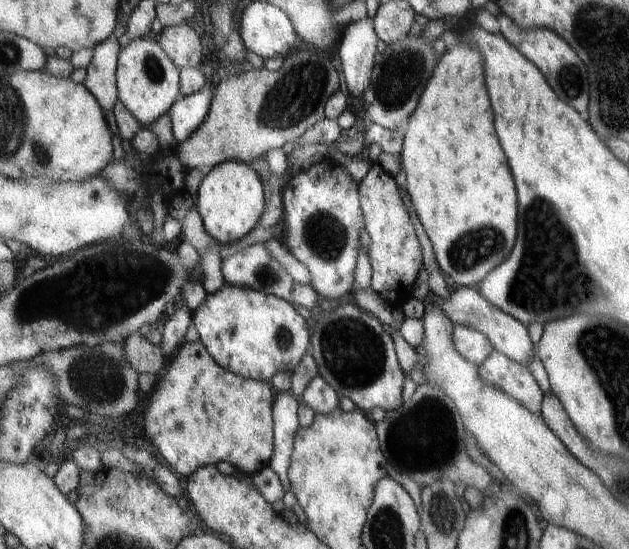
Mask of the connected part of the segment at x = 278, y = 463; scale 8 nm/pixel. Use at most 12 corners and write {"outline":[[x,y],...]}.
{"outline":[[292,393],[273,403],[274,456],[269,463],[288,476],[301,400]]}

